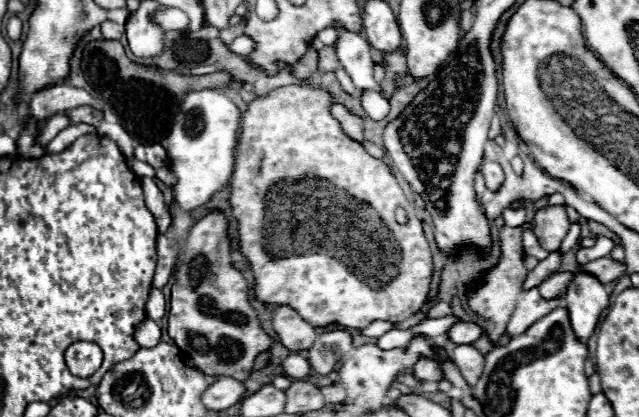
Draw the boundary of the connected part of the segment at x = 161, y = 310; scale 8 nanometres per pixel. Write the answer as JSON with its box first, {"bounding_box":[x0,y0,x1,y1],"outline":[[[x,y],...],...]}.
{"bounding_box":[148,289,166,321],"outline":[[[152,289],[150,291],[150,299],[148,299],[148,317],[154,321],[160,321],[166,313],[166,301],[164,301],[164,293],[160,289]]]}

